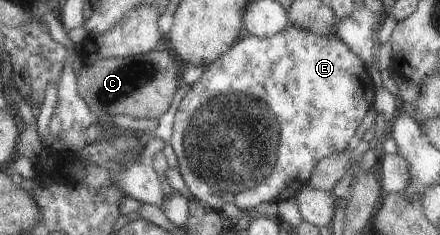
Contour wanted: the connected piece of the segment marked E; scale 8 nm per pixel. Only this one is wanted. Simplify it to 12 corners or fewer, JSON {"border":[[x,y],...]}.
{"border":[[247,33],[171,145],[223,213],[295,198],[376,87],[335,35]]}

